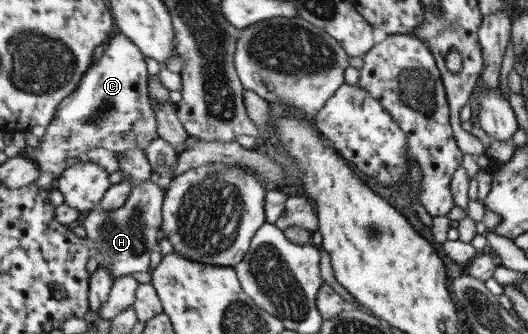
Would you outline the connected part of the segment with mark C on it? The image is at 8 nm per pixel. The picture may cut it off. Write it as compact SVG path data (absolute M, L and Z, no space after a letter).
M116 32L106 42L103 54L85 73L77 91L58 105L56 118L45 129L45 134L39 138L40 145L37 147L25 145L19 154L34 158L40 164L40 172L51 174L55 183L68 168L68 163L66 163L68 157L80 158L89 155L92 148L102 147L116 154L130 149L146 149L152 140L160 136L158 135L158 119L150 103L150 96L148 96L149 75L145 53L142 53L142 50L126 37L126 34Z

